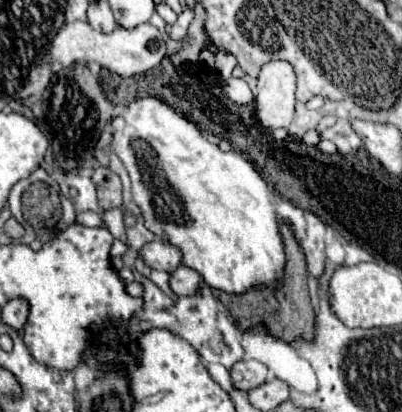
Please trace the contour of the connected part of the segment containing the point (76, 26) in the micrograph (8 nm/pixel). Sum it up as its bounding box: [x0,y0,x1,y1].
[47,21,167,77]

